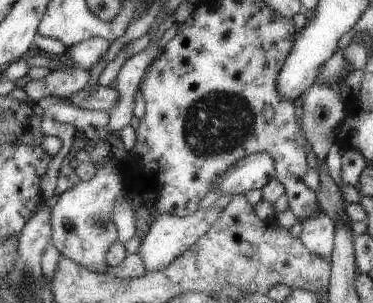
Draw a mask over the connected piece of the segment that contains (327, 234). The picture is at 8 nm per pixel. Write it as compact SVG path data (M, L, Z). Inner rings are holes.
M320 209L316 210L312 216L306 216L306 220L300 220L300 222L302 224L302 232L300 232L302 245L310 253L330 262L330 256L332 256L332 220Z

